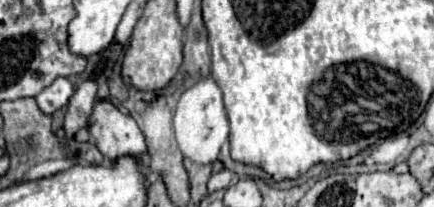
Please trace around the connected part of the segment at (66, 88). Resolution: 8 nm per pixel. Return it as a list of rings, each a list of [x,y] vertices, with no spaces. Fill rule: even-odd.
[[[57,77],[49,87],[45,87],[37,97],[37,107],[45,113],[45,115],[53,115],[57,109],[61,109],[63,105],[67,105],[69,97],[73,95],[75,87],[67,77]]]

